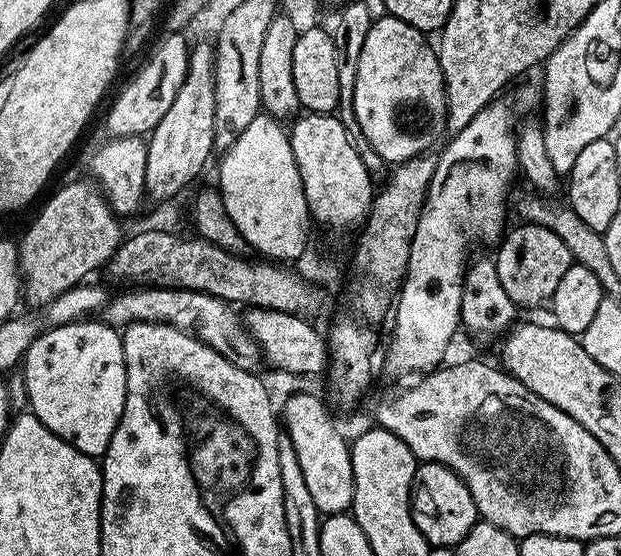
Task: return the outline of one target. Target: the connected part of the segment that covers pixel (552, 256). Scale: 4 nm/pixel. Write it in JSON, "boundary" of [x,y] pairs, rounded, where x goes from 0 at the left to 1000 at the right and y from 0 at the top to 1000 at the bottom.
{"boundary":[[[842,399],[834,406],[841,408],[831,410],[823,423],[820,417],[807,432],[795,475],[799,491],[805,491],[805,513],[812,513],[812,527],[818,527],[826,545],[836,554],[860,552],[865,545],[878,547],[889,536],[895,527],[895,513],[902,513],[902,498],[915,491],[921,468],[915,441],[908,441],[895,419],[868,401]]]}

